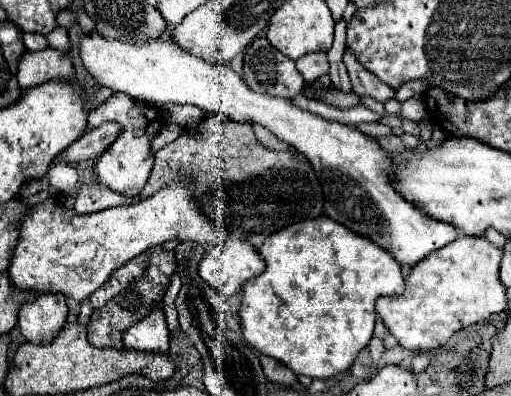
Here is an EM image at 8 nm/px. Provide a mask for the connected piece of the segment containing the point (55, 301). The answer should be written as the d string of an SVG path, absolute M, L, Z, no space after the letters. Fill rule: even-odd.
M41 294L33 302L21 304L19 328L29 342L47 342L65 324L67 304L63 294Z

